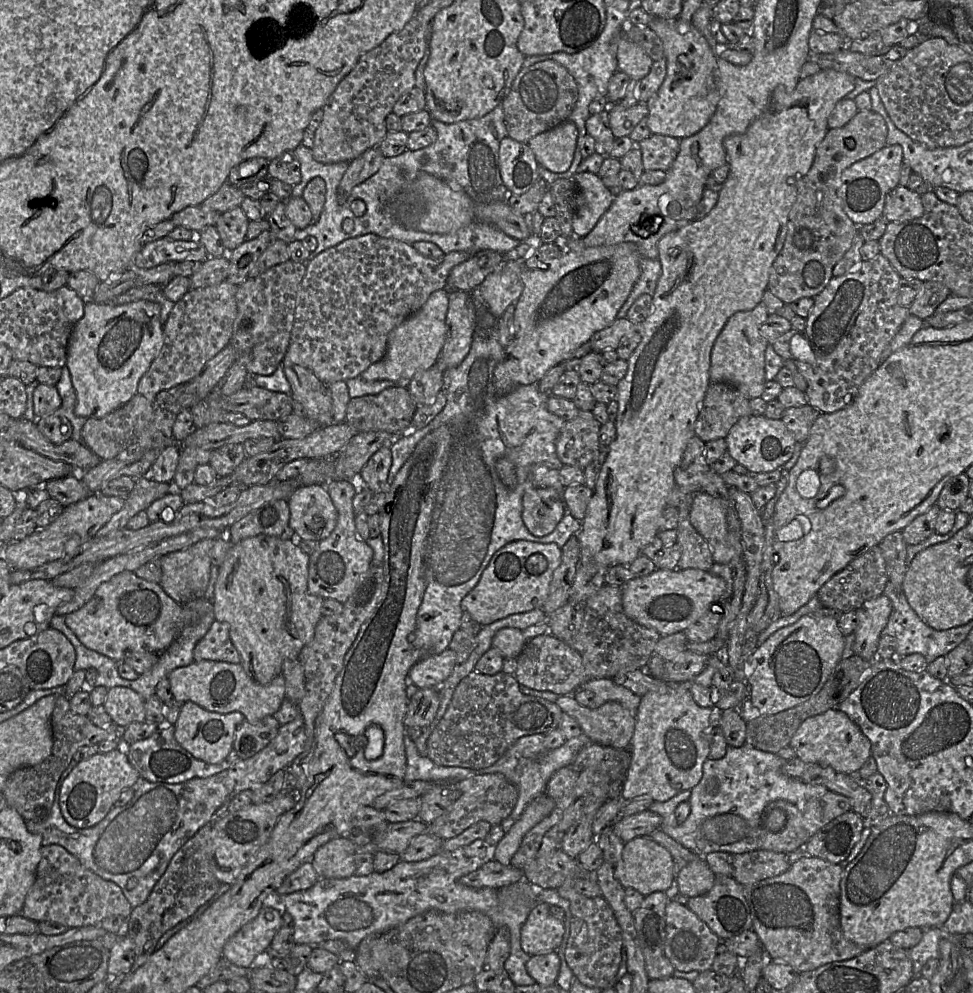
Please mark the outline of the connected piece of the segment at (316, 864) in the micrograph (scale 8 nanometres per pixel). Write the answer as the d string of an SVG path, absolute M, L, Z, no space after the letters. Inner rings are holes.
M344 836L335 837L319 847L312 856L313 867L319 879L355 875L356 852L357 846Z

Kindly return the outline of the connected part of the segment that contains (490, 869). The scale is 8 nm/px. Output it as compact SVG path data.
M487 859L477 870L461 877L459 882L462 885L477 889L500 889L523 879L522 870L511 865L504 866L493 859Z

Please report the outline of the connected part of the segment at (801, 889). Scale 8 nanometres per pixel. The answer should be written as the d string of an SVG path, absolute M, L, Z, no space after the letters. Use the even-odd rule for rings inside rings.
M799 854L790 868L775 877L744 886L750 907L752 930L757 934L767 961L790 965L796 972L849 960L867 950L847 940L840 925L840 881L843 866Z

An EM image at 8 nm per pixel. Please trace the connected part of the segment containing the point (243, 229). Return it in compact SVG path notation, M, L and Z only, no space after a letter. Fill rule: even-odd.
M241 207L223 212L215 224L226 250L233 251L246 240L250 220Z

